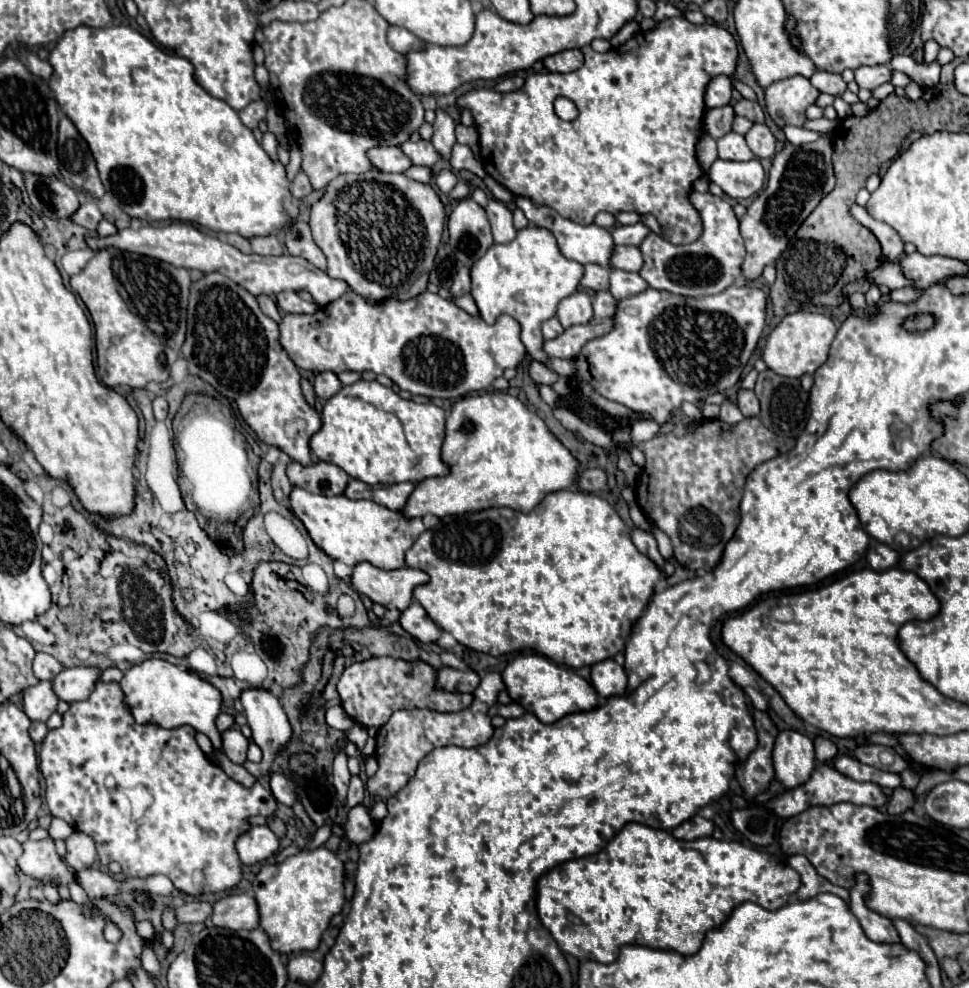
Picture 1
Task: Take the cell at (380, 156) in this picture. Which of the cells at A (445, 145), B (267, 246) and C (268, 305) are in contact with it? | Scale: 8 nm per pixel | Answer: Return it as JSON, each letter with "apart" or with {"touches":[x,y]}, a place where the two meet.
{"A":"apart","B":"apart","C":"apart"}

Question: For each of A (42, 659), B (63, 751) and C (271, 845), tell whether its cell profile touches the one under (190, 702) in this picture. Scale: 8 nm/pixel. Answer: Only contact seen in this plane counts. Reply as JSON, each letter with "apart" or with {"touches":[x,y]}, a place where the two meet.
{"A":"apart","B":{"touches":[150,723]},"C":"apart"}

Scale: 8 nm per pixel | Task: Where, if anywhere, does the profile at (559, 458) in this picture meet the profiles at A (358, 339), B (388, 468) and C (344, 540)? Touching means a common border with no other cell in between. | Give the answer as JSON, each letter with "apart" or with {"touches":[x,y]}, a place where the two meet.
{"A":{"touches":[472,393]},"B":{"touches":[441,455]},"C":{"touches":[410,517]}}

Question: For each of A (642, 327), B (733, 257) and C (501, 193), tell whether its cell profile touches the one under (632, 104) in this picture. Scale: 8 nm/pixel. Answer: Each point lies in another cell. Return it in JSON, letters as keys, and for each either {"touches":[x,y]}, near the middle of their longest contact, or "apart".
{"A":"apart","B":{"touches":[699,218]},"C":{"touches":[501,184]}}

